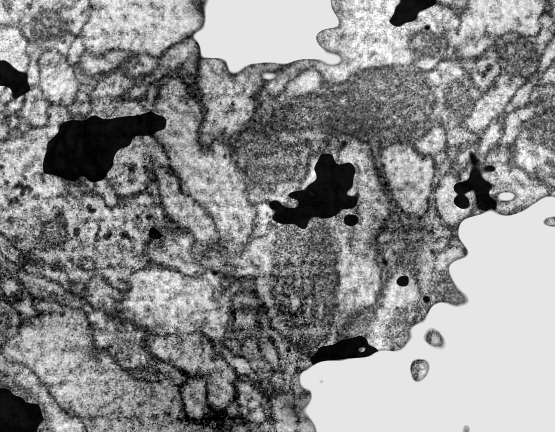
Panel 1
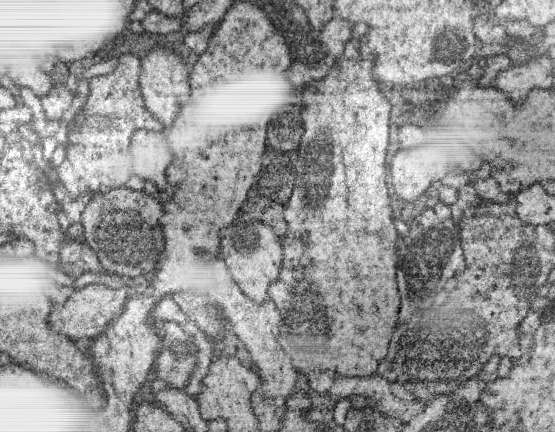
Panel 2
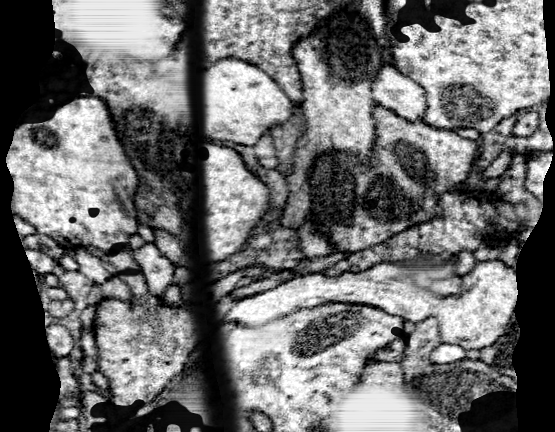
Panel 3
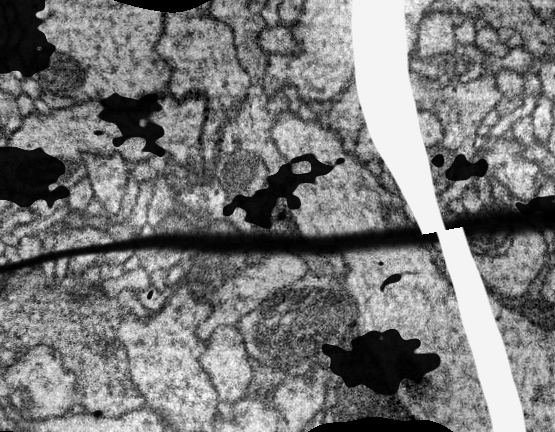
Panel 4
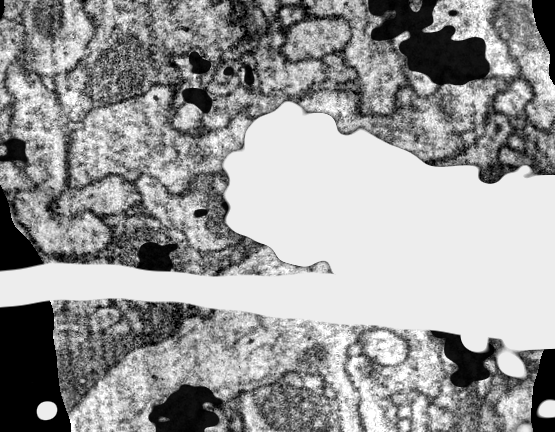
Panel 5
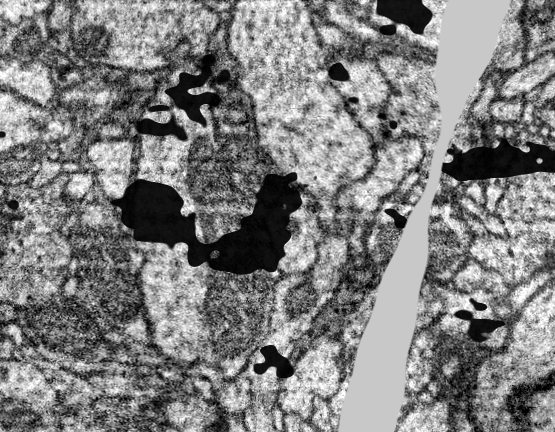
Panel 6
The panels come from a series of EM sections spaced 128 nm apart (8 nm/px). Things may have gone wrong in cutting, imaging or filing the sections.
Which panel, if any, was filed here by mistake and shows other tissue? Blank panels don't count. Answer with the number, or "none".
3

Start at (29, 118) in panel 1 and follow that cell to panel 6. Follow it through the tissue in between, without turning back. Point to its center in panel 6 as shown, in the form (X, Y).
(505, 111)

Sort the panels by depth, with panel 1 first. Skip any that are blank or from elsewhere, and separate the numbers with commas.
1, 6, 2, 5, 4

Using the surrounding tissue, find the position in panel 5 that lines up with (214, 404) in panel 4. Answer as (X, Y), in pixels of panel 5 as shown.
(73, 183)

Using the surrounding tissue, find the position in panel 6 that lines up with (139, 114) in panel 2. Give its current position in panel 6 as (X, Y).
(396, 108)

